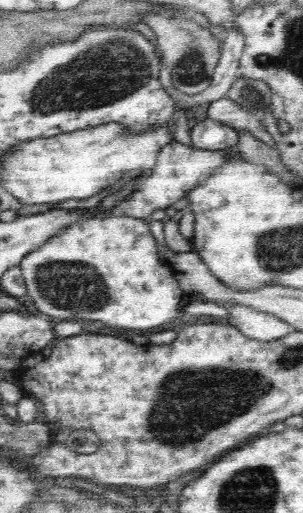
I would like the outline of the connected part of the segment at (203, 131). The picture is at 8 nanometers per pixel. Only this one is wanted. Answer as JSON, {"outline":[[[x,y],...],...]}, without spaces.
{"outline":[[[209,118],[197,122],[190,129],[190,135],[193,148],[213,151],[233,148],[240,139],[236,129]]]}

